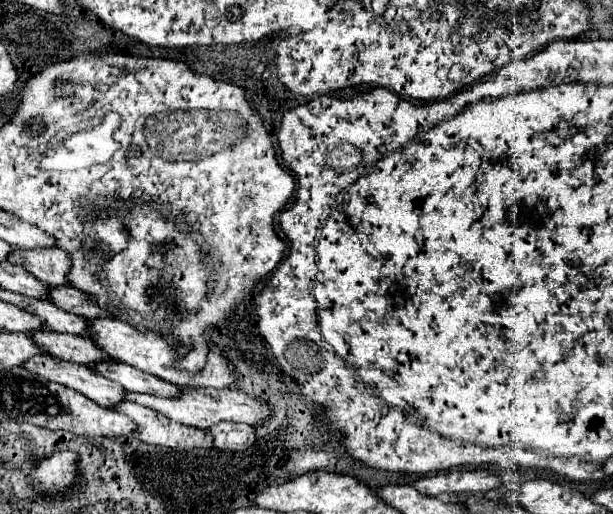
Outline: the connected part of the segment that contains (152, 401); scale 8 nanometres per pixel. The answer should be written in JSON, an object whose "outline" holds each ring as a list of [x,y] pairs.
{"outline":[[[181,388],[181,398],[157,398],[157,396],[149,396],[149,394],[133,394],[133,392],[125,392],[125,400],[131,400],[135,404],[143,404],[149,406],[151,410],[157,410],[159,414],[165,414],[167,418],[187,424],[187,426],[195,426],[195,428],[209,428],[221,420],[231,420],[231,422],[245,422],[245,424],[259,424],[263,418],[269,416],[269,410],[263,402],[251,398],[249,394],[237,390],[237,388],[225,388],[225,390],[217,390],[217,388]]]}

